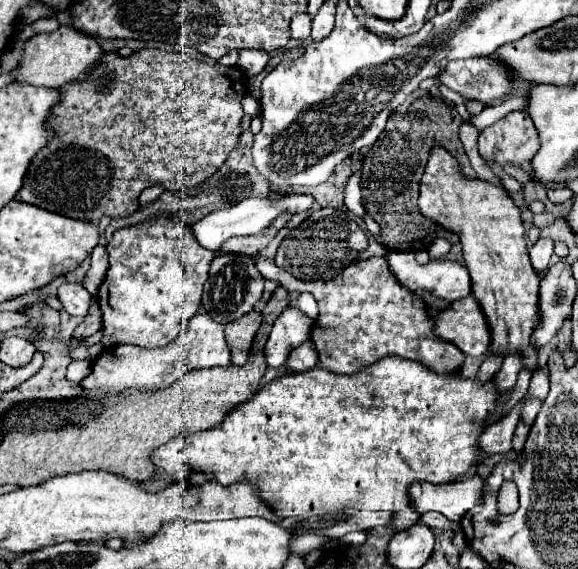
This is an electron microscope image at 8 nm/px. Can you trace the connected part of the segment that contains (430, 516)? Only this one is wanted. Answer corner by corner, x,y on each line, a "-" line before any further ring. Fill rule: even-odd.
435,511
423,514
418,522
425,524
432,529
440,529
440,530
460,529
460,525
458,523
449,521
441,513

